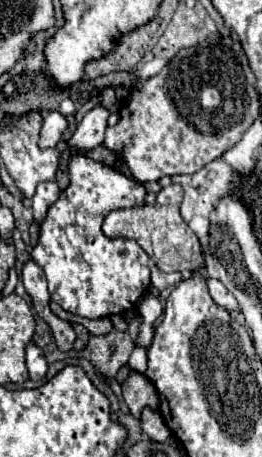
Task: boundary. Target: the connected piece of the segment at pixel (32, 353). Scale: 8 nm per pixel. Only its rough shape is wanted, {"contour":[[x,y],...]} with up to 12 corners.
{"contour":[[29,342],[25,348],[31,380],[45,378],[47,360],[41,348]]}

